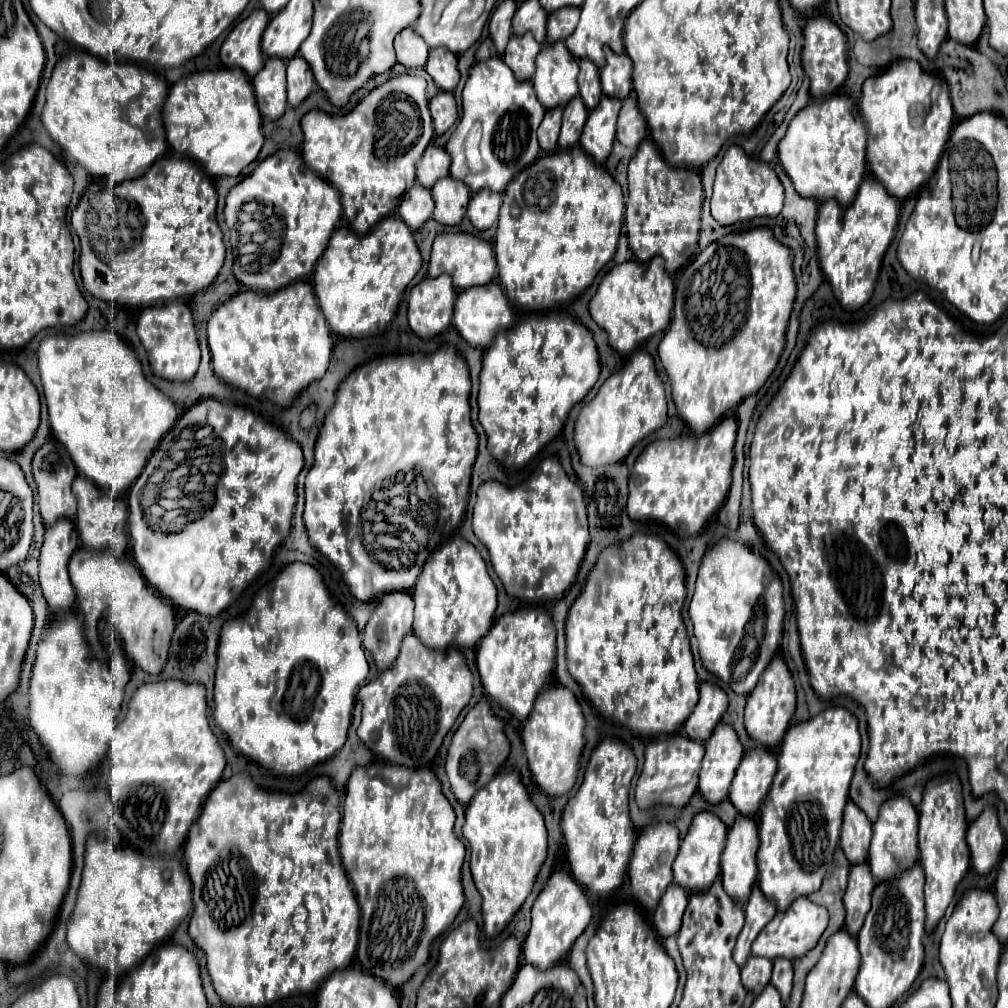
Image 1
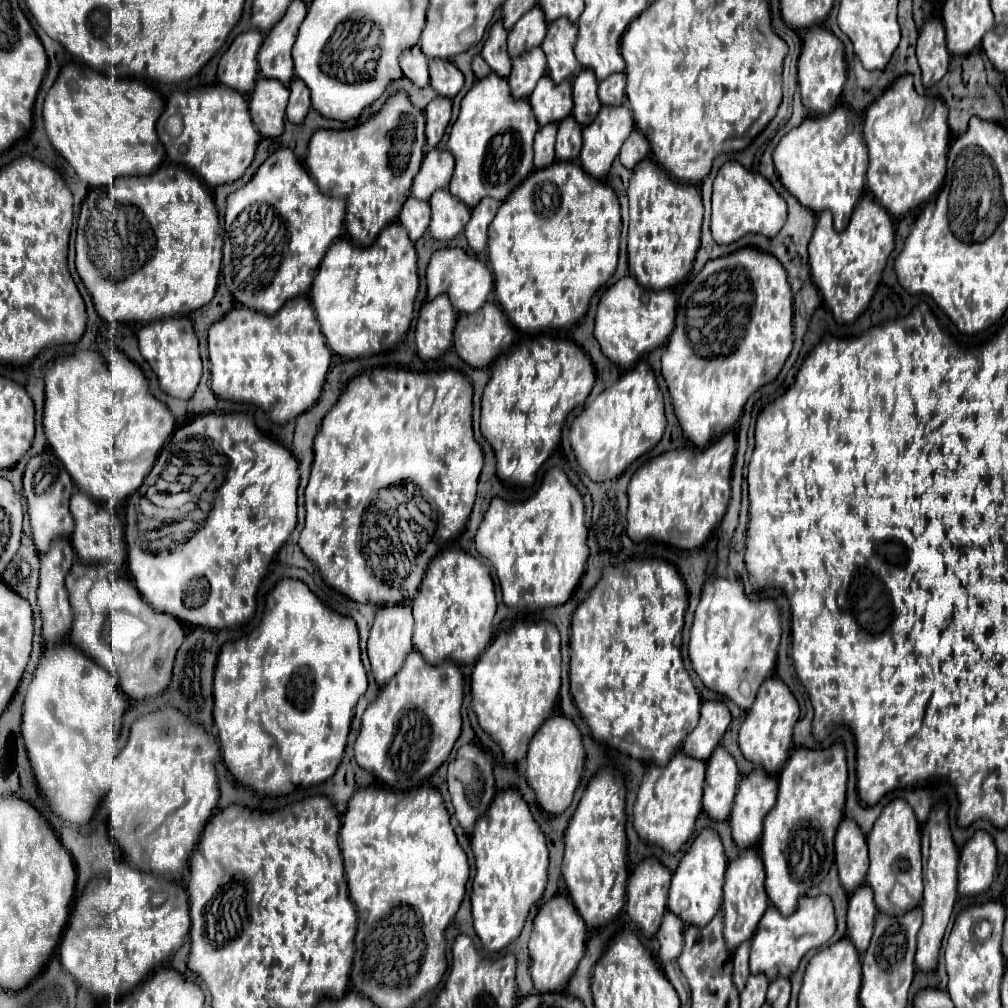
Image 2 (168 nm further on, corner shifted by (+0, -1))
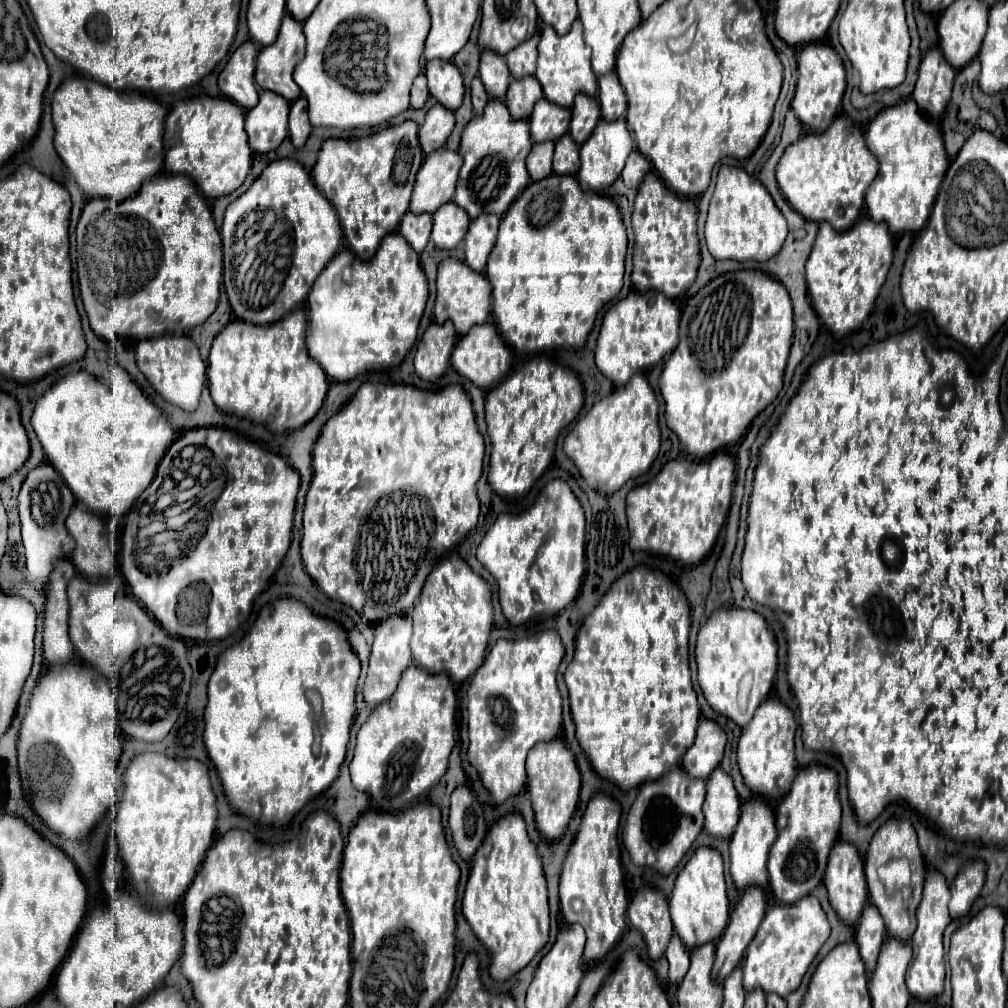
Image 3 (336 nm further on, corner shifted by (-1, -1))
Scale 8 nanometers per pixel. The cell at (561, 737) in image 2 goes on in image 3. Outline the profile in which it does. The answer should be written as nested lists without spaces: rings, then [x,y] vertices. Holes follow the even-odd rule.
[[[555,739],[549,743],[537,743],[537,747],[529,751],[527,763],[529,763],[527,789],[531,795],[537,827],[547,839],[559,839],[563,831],[567,829],[567,823],[571,815],[575,813],[575,807],[579,801],[581,779],[579,779],[575,757],[563,739]]]

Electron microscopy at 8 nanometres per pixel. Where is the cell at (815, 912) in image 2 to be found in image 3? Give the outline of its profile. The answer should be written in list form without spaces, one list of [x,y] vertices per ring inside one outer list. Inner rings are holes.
[[[805,897],[789,907],[785,905],[771,905],[767,909],[767,915],[763,923],[759,925],[757,935],[749,943],[743,959],[743,985],[745,989],[761,987],[765,993],[777,993],[781,997],[787,997],[791,991],[795,991],[819,953],[821,945],[827,941],[831,933],[831,925],[827,919],[827,913],[823,911],[821,903],[815,897]]]

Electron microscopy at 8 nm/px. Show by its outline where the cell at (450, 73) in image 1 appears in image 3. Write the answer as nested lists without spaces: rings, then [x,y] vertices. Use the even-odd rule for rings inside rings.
[[[433,59],[425,65],[425,75],[429,83],[429,93],[447,109],[457,109],[463,101],[465,85],[463,75],[451,61]]]

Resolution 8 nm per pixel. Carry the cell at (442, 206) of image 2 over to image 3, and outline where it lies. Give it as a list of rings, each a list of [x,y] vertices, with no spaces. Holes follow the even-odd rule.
[[[453,201],[441,205],[433,213],[433,231],[431,239],[439,249],[453,249],[465,237],[471,219],[465,209],[457,207]]]

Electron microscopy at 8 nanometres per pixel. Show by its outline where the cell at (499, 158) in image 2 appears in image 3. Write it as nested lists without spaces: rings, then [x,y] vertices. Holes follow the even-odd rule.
[[[487,99],[483,113],[475,113],[461,133],[459,155],[463,157],[463,167],[453,201],[463,207],[471,219],[481,213],[503,215],[513,199],[517,199],[517,195],[531,183],[525,169],[525,159],[531,147],[533,139],[527,119],[513,121],[501,99]]]

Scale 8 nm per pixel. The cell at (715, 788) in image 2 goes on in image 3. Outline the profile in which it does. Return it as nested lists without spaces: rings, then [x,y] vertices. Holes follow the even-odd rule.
[[[717,767],[707,779],[707,797],[703,803],[705,829],[713,837],[731,837],[739,819],[741,799],[727,771]]]

